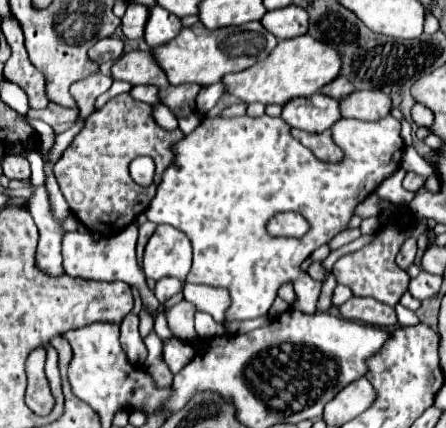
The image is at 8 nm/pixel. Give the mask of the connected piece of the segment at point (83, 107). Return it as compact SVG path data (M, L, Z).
M100 73L92 75L86 81L78 81L70 87L70 95L74 97L78 105L78 117L86 119L94 113L94 101L112 85L110 77L104 77Z

